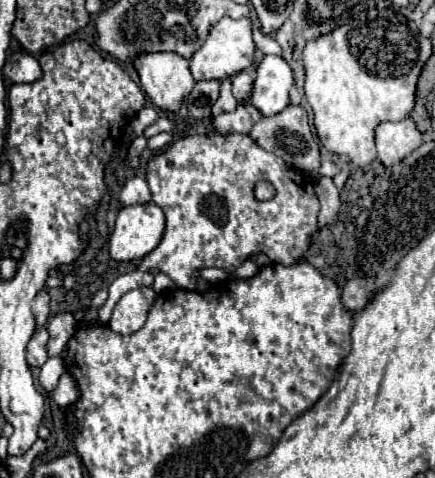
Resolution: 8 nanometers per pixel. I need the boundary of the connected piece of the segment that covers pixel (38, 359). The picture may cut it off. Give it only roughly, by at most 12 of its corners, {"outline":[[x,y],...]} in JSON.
{"outline":[[34,333],[28,343],[28,365],[46,363],[48,333]]}

